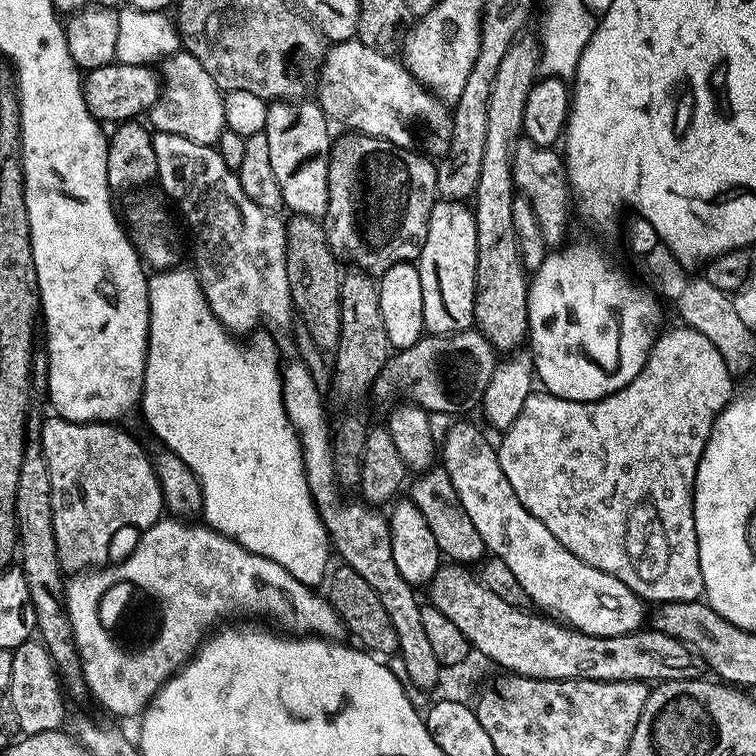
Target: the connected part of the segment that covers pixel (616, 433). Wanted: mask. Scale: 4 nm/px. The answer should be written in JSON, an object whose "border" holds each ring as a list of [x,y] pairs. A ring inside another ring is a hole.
{"border":[[[677,327],[665,331],[653,344],[638,378],[614,394],[600,400],[567,400],[543,390],[531,392],[522,405],[522,414],[501,435],[504,437],[498,440],[496,450],[502,474],[528,513],[538,518],[570,554],[618,578],[645,602],[699,600],[704,596],[696,530],[672,532],[670,542],[656,498],[640,496],[640,492],[646,488],[648,466],[664,464],[664,460],[672,460],[672,454],[702,458],[714,422],[734,395],[734,376],[718,346],[696,329]],[[676,548],[680,554],[672,560]]]}

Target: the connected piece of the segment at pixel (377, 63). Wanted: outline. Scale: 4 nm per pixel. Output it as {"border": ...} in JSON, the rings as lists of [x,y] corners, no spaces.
{"border":[[[353,38],[329,47],[317,86],[316,100],[324,115],[329,121],[345,124],[353,133],[412,148],[413,124],[425,132],[429,153],[451,142],[453,113],[449,105],[429,92],[395,55],[366,47],[361,40]]]}

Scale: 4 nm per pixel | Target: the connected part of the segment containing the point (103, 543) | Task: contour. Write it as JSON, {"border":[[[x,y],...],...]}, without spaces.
{"border":[[[53,415],[52,420],[44,420],[40,426],[40,444],[44,447],[44,457],[50,474],[52,491],[52,525],[54,542],[58,550],[61,569],[95,570],[109,563],[108,551],[112,539],[123,528],[143,530],[157,524],[165,515],[166,505],[156,476],[153,457],[131,436],[123,432],[123,427],[112,422],[79,424]]]}

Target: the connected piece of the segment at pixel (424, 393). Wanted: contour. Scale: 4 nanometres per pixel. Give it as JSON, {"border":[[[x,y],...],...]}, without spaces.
{"border":[[[475,327],[468,328],[465,332],[451,332],[445,336],[425,334],[420,337],[414,346],[393,351],[388,361],[382,366],[377,380],[373,382],[371,395],[376,395],[380,400],[395,401],[399,392],[405,392],[407,399],[413,404],[425,408],[429,414],[452,412],[468,412],[471,408],[481,407],[486,386],[490,382],[490,374],[494,374],[498,363],[498,353],[492,344]]]}

